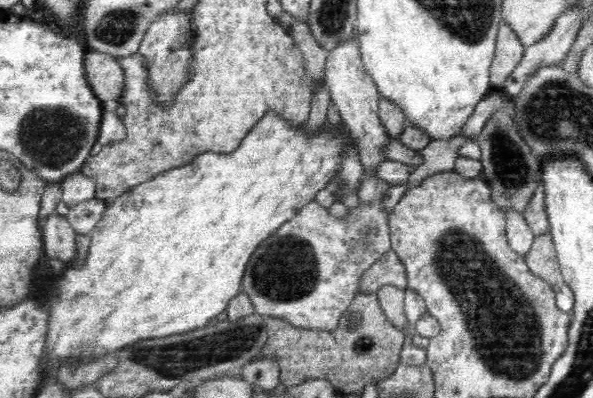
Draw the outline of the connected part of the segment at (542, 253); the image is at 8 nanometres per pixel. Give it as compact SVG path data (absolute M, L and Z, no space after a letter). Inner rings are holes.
M548 231L544 235L535 236L530 251L524 255L525 262L534 276L541 277L550 284L554 291L558 291L563 280L560 264L557 260L555 245Z

